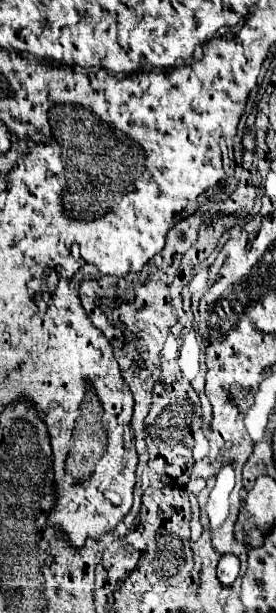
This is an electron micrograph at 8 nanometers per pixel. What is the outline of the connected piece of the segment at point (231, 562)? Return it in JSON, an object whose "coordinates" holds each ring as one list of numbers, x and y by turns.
{"coordinates":[[231,553,223,555,219,559,219,565,217,565,217,577,223,585,231,585,235,579,237,579,237,573,239,573,239,559]]}

